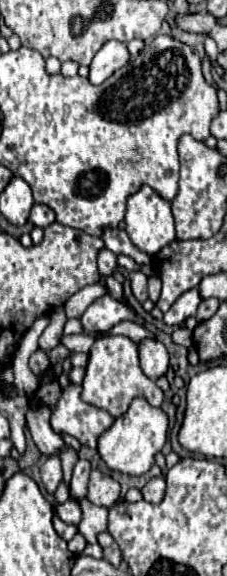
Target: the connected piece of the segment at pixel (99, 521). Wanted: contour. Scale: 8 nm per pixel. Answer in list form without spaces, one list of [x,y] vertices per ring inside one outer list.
[[[83,498],[79,506],[83,510],[83,518],[77,528],[89,544],[97,544],[97,536],[107,530],[107,510],[91,504],[87,498]]]

